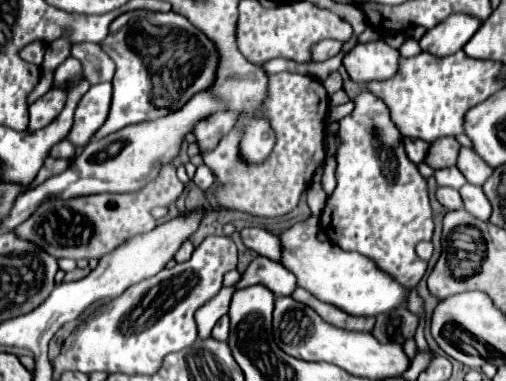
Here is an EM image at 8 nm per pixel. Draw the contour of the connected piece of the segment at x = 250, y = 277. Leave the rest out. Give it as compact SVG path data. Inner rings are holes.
M258 256L242 274L242 280L236 284L236 288L248 288L254 284L266 286L276 296L292 296L292 290L296 290L296 276L280 262Z

